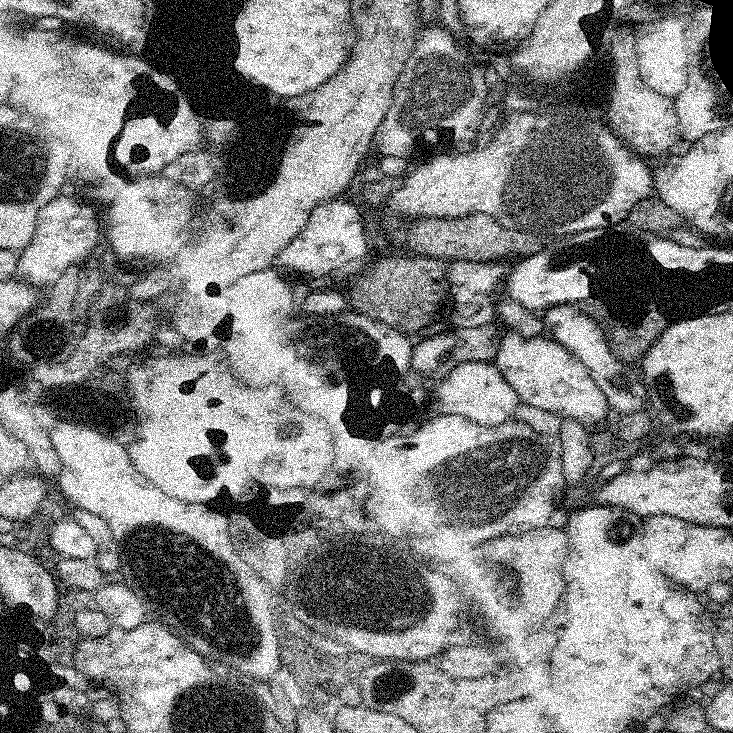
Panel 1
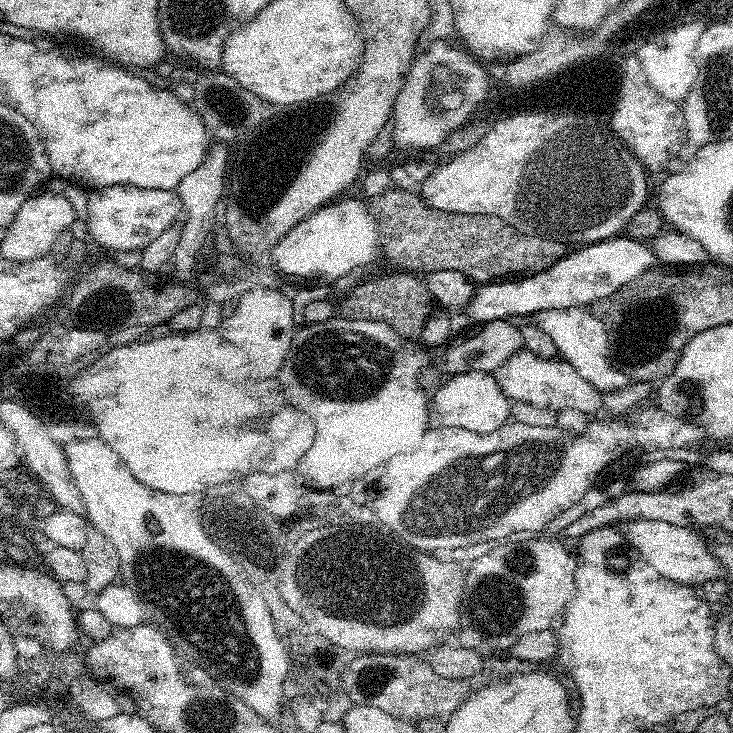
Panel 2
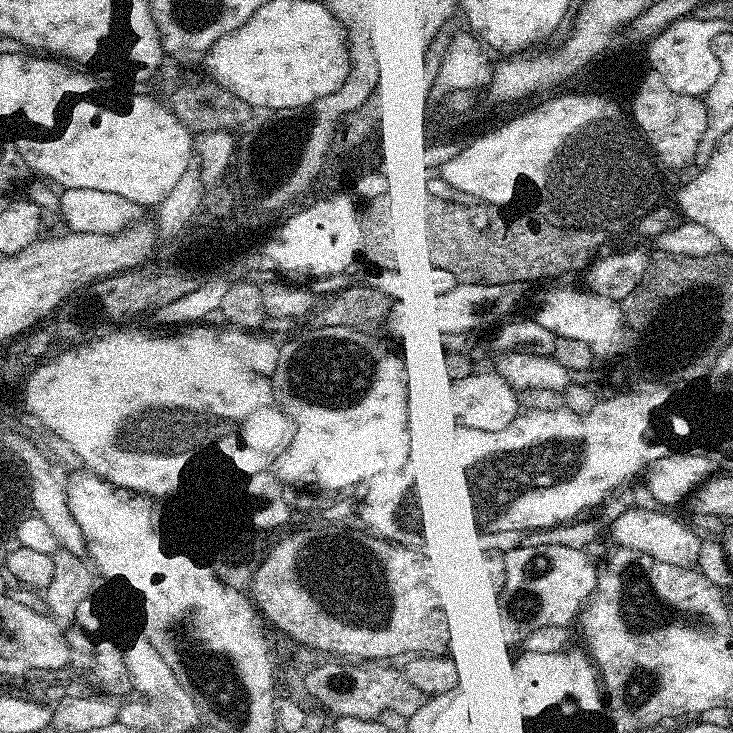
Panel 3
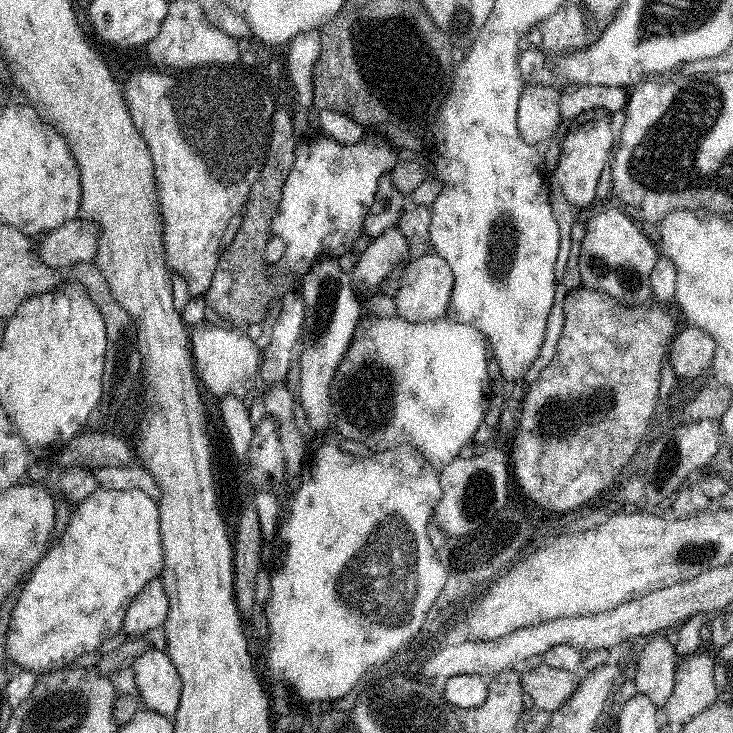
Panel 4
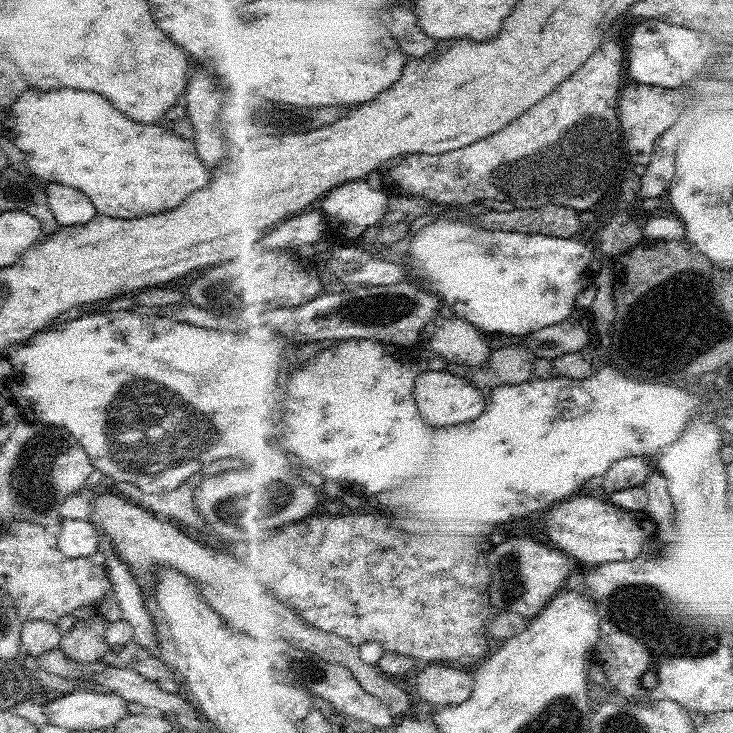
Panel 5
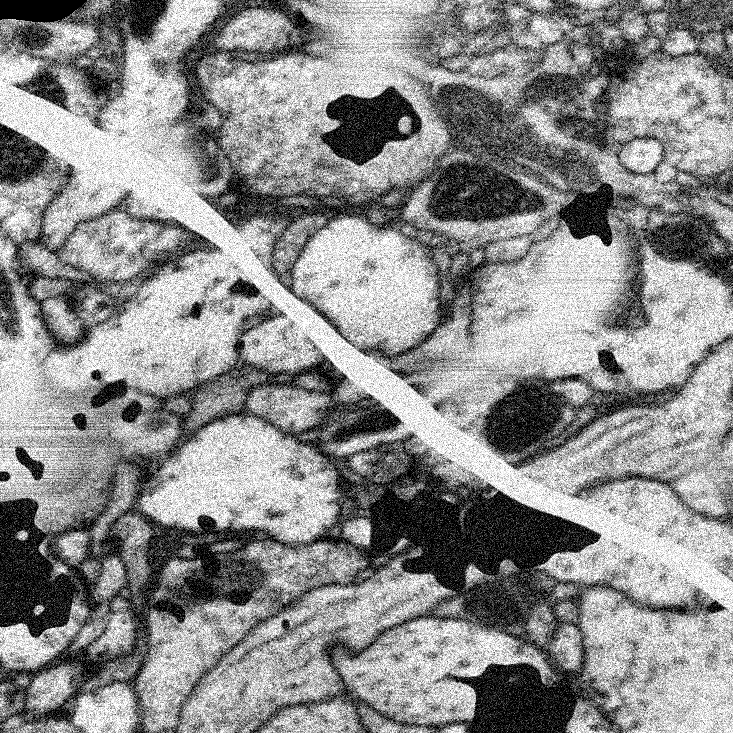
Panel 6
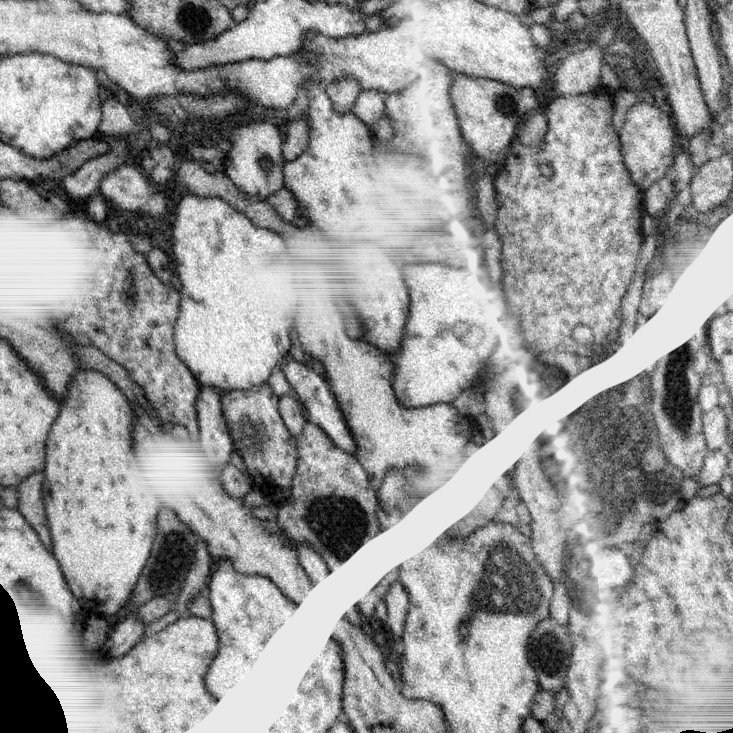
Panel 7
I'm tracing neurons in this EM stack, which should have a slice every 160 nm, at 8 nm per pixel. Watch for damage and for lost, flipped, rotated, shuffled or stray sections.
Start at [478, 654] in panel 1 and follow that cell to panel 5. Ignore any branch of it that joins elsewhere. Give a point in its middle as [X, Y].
[439, 684]

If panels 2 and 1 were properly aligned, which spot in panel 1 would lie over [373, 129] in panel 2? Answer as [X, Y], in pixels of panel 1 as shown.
[366, 120]

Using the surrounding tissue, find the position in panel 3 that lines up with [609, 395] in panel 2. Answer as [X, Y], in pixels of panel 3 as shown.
[629, 392]

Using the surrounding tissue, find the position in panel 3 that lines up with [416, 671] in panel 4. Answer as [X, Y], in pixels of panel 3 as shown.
[51, 482]

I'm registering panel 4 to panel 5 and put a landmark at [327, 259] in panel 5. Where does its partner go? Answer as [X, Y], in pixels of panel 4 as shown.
[262, 384]

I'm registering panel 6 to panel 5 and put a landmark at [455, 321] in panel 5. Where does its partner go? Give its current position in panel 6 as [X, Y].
[272, 428]

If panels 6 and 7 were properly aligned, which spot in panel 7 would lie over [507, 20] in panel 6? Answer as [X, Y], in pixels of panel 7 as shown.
[717, 408]

